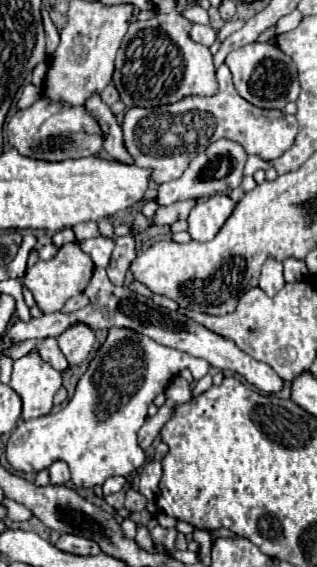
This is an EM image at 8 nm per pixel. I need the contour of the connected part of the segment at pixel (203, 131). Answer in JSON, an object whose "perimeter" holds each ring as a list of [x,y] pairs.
{"perimeter":[[[227,65],[217,69],[217,79],[219,91],[213,97],[185,97],[185,101],[163,105],[157,111],[139,107],[127,111],[123,121],[125,147],[133,155],[137,167],[151,169],[151,179],[157,185],[177,179],[197,153],[203,153],[219,139],[231,139],[243,145],[247,153],[263,159],[277,159],[289,145],[293,145],[293,137],[297,135],[295,115],[287,115],[279,109],[259,109],[245,101],[235,91]]]}

